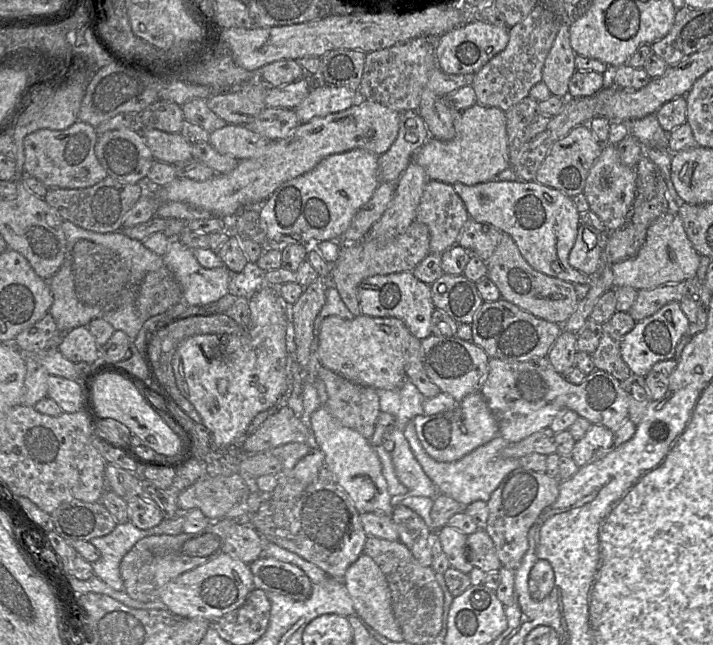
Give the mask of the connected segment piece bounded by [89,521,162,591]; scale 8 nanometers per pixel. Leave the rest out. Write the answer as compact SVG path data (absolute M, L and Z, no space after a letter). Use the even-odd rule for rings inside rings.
M128 521L117 523L116 527L105 536L91 539L89 542L100 552L97 561L90 563L93 574L112 589L124 591L119 572L122 558L137 541L157 534L162 534L159 526L143 530Z

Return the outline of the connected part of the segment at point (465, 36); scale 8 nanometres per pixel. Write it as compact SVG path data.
M472 20L437 39L437 64L447 74L475 74L491 58L506 48L509 42L508 32L509 28L501 28L483 20Z

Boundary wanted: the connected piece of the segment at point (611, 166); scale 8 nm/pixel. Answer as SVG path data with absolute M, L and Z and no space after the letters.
M604 144L601 155L589 172L583 191L590 210L601 219L607 231L616 231L629 221L636 193L635 168L621 162L616 145Z

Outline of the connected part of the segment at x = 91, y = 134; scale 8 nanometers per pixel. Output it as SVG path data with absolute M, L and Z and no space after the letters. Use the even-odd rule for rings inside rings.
M77 121L65 130L40 129L24 138L24 173L35 177L47 188L78 189L95 185L108 177L105 169L99 163L95 155L95 145L98 136L95 128L87 123Z

